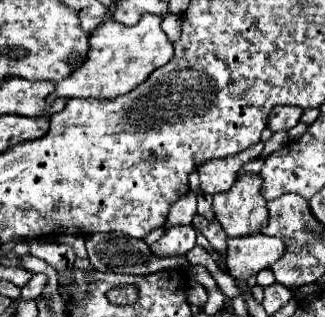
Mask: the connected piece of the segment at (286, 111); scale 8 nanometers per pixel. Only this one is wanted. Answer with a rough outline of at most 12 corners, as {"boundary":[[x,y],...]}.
{"boundary":[[276,106],[268,116],[272,132],[298,124],[302,108]]}

